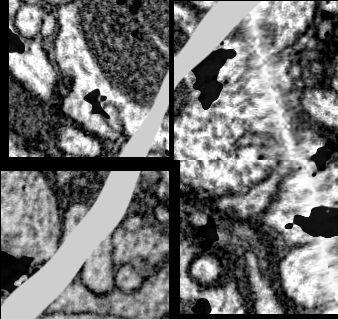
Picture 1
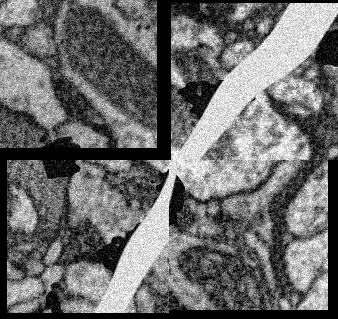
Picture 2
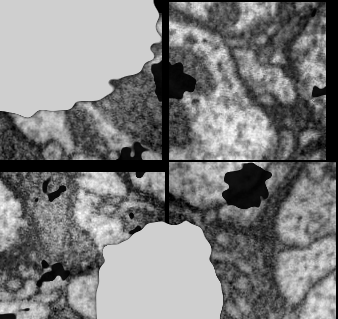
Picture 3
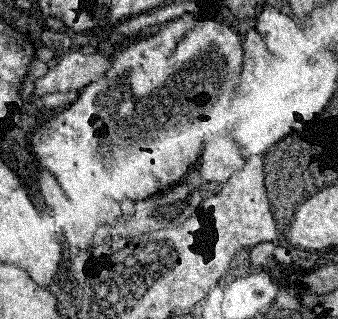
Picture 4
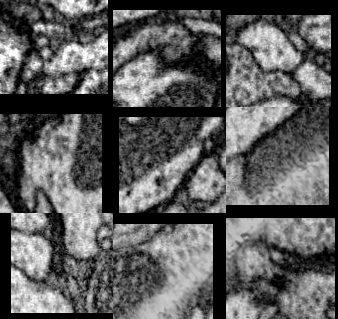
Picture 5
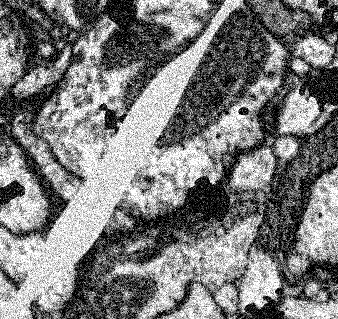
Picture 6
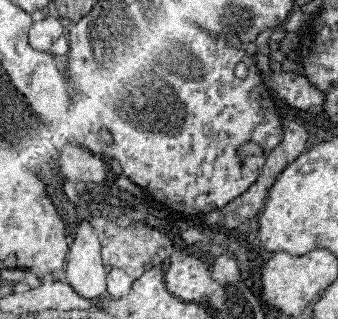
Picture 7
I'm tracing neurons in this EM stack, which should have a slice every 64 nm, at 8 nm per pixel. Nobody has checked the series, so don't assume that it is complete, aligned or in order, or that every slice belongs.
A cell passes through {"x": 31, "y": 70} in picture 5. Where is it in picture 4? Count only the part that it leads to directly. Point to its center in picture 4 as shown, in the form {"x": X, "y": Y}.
{"x": 37, "y": 71}

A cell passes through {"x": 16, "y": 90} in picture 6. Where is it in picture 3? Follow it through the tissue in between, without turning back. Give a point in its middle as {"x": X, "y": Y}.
{"x": 269, "y": 79}

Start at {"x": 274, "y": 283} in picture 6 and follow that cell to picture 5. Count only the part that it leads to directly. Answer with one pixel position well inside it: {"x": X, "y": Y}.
{"x": 238, "y": 314}

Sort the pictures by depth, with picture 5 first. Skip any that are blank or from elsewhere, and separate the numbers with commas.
5, 4, 2, 3, 6, 7, 1

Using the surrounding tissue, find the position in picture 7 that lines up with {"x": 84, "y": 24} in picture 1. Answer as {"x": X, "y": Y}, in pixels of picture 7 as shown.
{"x": 93, "y": 40}

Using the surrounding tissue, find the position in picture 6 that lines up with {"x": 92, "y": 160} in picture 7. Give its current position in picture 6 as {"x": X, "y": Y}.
{"x": 249, "y": 163}

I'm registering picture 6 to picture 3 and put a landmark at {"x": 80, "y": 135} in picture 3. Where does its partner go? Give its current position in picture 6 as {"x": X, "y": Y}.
{"x": 257, "y": 129}

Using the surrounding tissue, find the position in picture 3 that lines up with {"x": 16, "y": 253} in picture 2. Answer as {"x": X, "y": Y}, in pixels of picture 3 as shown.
{"x": 18, "y": 278}

